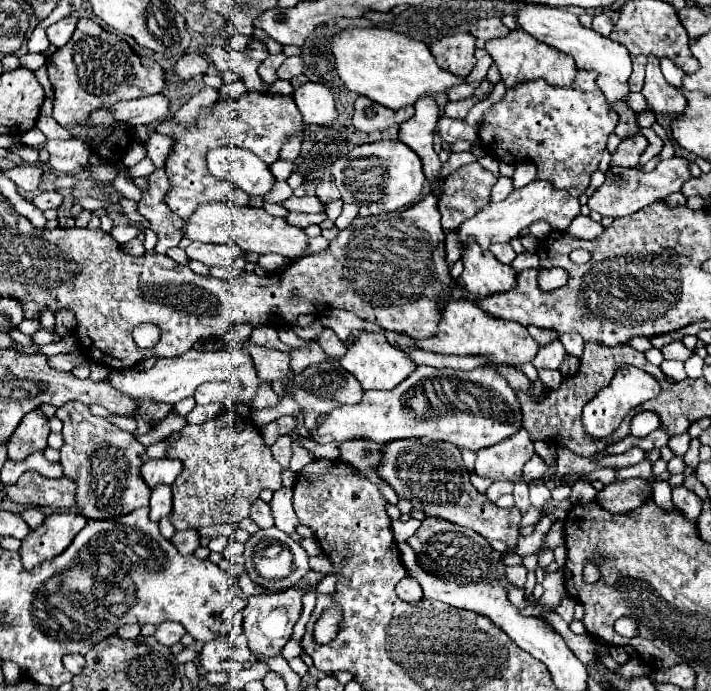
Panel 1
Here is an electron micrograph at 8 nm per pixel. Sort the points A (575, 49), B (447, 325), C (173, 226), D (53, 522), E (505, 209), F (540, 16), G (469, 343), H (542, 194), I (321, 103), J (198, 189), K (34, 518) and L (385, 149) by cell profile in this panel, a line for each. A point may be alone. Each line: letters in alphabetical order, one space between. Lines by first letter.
A F
B G
C
D
E H
I
J
K
L

